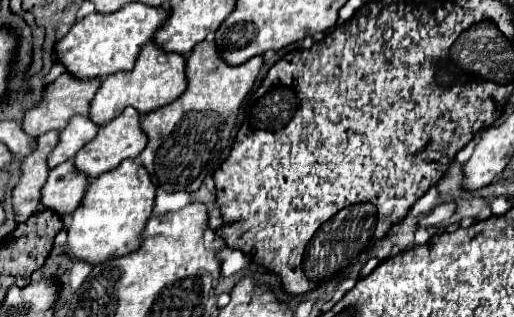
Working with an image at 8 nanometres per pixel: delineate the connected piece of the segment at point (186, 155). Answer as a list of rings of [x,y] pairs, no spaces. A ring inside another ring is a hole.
[[[204,40],[192,50],[186,64],[188,90],[172,104],[158,108],[156,112],[148,112],[142,118],[142,130],[148,134],[148,146],[140,154],[140,162],[158,188],[170,192],[196,192],[204,178],[220,168],[238,134],[238,108],[252,90],[260,68],[262,56],[254,56],[240,66],[230,66],[222,60],[214,40]]]

